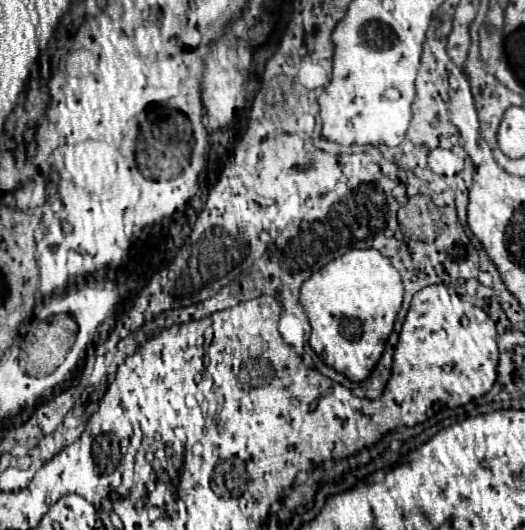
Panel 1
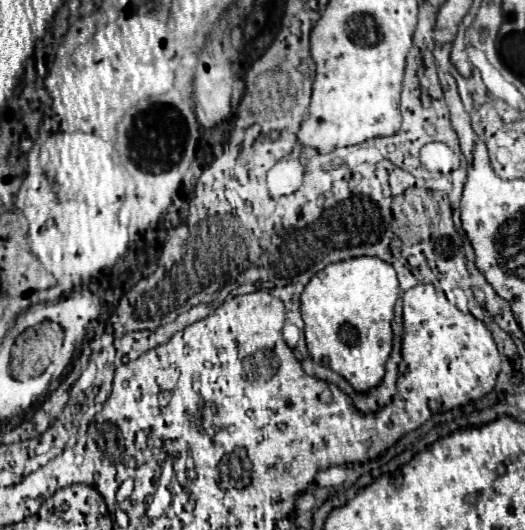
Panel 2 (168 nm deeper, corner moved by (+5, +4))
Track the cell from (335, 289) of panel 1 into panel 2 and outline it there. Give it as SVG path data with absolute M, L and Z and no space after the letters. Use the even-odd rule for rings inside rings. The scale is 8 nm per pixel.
M358 256L352 260L342 260L336 264L328 264L328 268L320 270L306 284L300 296L300 312L304 320L306 346L314 362L326 364L340 376L344 376L356 392L368 392L376 384L380 384L384 376L384 364L392 350L392 318L394 304L398 300L398 278L396 270L376 258L376 256Z

